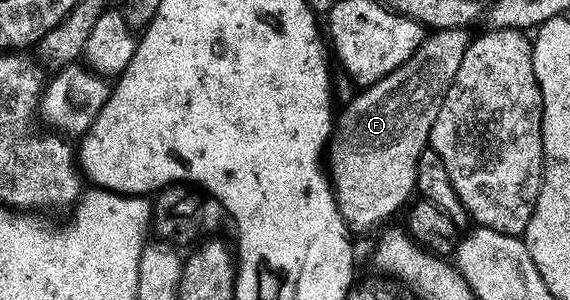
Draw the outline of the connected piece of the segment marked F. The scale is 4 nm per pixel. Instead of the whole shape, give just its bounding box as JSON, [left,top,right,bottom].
[327,29,469,231]

